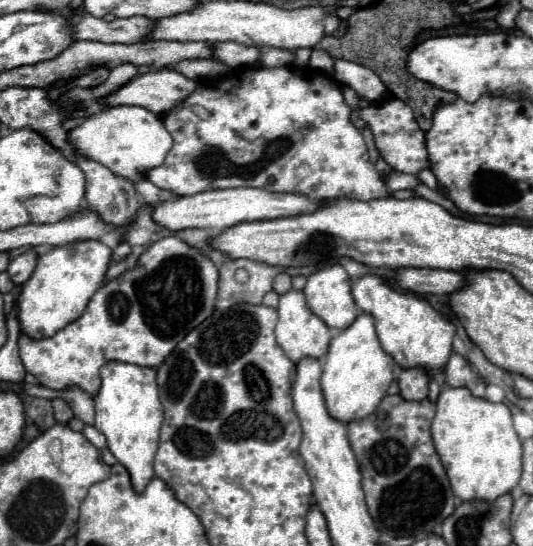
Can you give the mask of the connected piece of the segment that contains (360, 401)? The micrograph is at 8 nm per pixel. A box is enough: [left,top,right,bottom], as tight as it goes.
[316,314,396,422]

